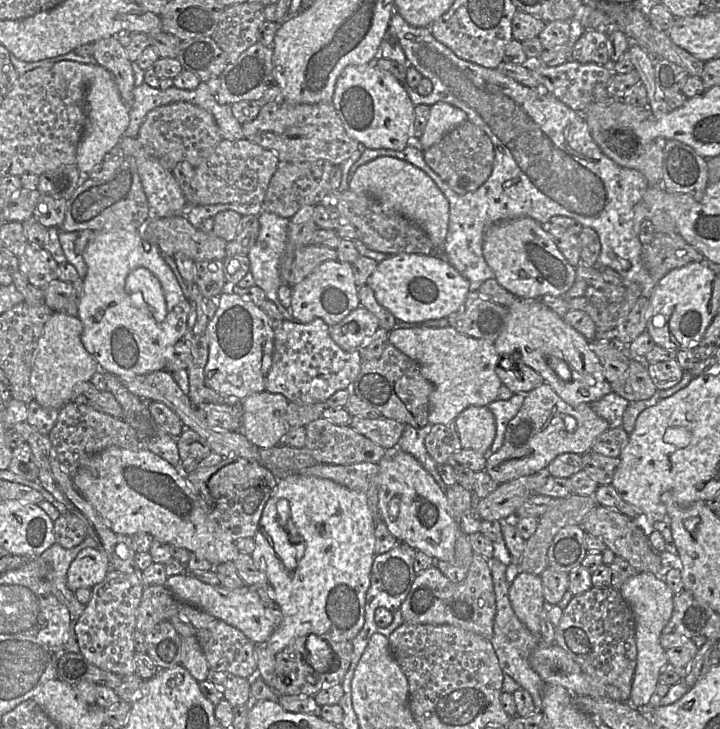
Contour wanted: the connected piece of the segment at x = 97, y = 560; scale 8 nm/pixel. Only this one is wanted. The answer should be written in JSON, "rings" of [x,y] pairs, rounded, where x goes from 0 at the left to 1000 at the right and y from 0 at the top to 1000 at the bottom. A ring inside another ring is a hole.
{"rings":[[[133,752],[114,753],[99,771],[93,786],[93,802],[104,812],[139,800],[153,781],[150,765]]]}

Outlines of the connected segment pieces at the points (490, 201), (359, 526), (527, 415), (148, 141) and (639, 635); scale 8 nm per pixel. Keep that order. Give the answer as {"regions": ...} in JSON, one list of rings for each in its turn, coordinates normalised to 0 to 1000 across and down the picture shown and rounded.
{"regions":[[[[551,15],[543,22],[539,48],[551,52],[568,91],[578,93],[600,114],[600,126],[593,132],[583,130],[576,122],[561,115],[572,141],[576,145],[583,143],[600,145],[607,140],[617,140],[643,151],[650,165],[667,174],[685,198],[688,215],[683,237],[663,261],[642,267],[635,266],[592,225],[588,207],[572,192],[563,204],[554,207],[503,202],[501,214],[485,235],[483,252],[499,228],[529,214],[557,218],[590,236],[624,277],[624,307],[615,346],[622,359],[651,385],[653,399],[664,398],[674,384],[688,381],[671,350],[672,322],[681,310],[722,298],[736,298],[750,307],[758,307],[768,296],[786,296],[803,303],[810,311],[824,313],[829,318],[835,335],[831,368],[853,369],[864,379],[867,387],[886,390],[890,406],[903,409],[913,387],[906,383],[894,365],[893,335],[879,314],[881,284],[892,274],[901,257],[893,239],[886,233],[860,228],[844,217],[824,192],[808,156],[789,147],[756,119],[728,118],[699,103],[689,93],[674,93],[638,80],[604,53],[597,37],[575,37]]],[[[414,649],[385,660],[351,735],[354,752],[349,760],[353,771],[369,787],[381,822],[393,842],[390,857],[368,881],[375,897],[383,898],[410,875],[429,870],[465,881],[488,881],[497,871],[507,853],[508,813],[522,761],[519,727],[521,715],[506,676],[458,657]]],[[[754,525],[729,540],[724,560],[704,583],[697,613],[676,626],[674,646],[692,664],[743,650],[760,642],[763,635],[778,623],[811,623],[821,619],[825,604],[846,587],[844,579],[829,569],[819,554],[807,553],[794,557],[776,545],[760,525]]],[[[243,140],[208,152],[189,189],[206,211],[238,236],[246,224],[254,221],[274,229],[310,192],[294,156],[263,140]]],[[[904,786],[882,787],[863,804],[860,812],[874,829],[882,849],[885,905],[874,960],[883,968],[899,967],[914,941],[919,916],[928,911],[917,872],[935,841],[936,813],[917,790]]]]}

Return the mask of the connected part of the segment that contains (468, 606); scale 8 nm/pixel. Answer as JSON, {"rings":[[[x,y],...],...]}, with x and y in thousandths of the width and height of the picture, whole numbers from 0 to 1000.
{"rings":[[[658,759],[649,790],[639,800],[628,800],[622,796],[607,779],[607,768],[603,770],[604,775],[578,787],[571,808],[556,833],[560,850],[574,856],[624,856],[664,870],[681,879],[689,844],[689,820],[678,768]]]}

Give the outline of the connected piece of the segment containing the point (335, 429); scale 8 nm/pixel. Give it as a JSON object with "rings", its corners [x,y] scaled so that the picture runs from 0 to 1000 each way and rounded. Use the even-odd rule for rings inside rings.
{"rings":[[[450,572],[431,579],[424,588],[424,613],[443,636],[525,636],[538,621],[486,584],[467,583]]]}

